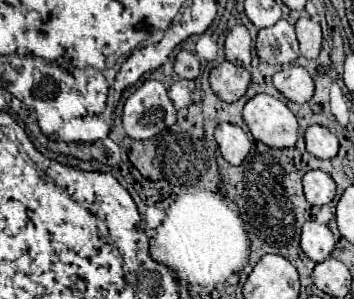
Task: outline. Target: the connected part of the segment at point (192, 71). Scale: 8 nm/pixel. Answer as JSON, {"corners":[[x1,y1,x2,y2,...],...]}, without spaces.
{"corners":[[180,51,176,55,176,63,174,63,174,69,176,73,182,77,182,79,196,79,200,75,200,61,194,53,190,51]]}

